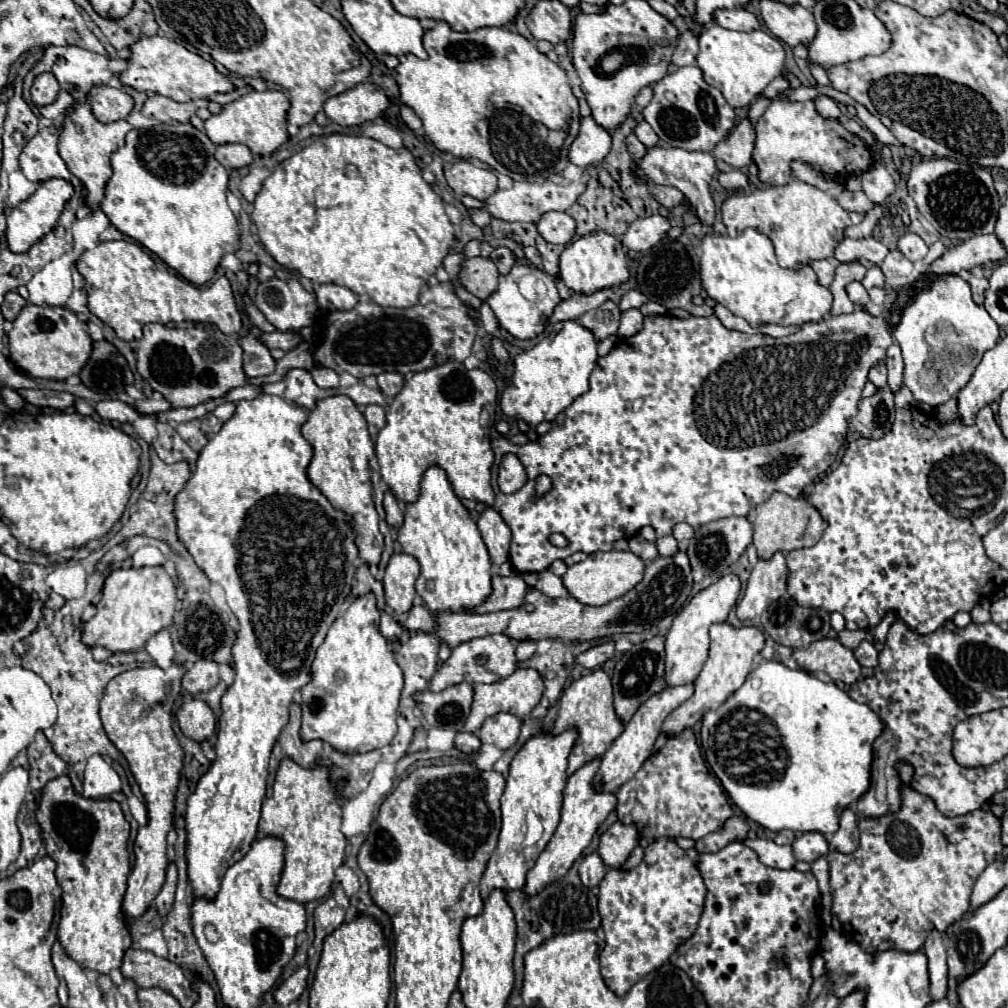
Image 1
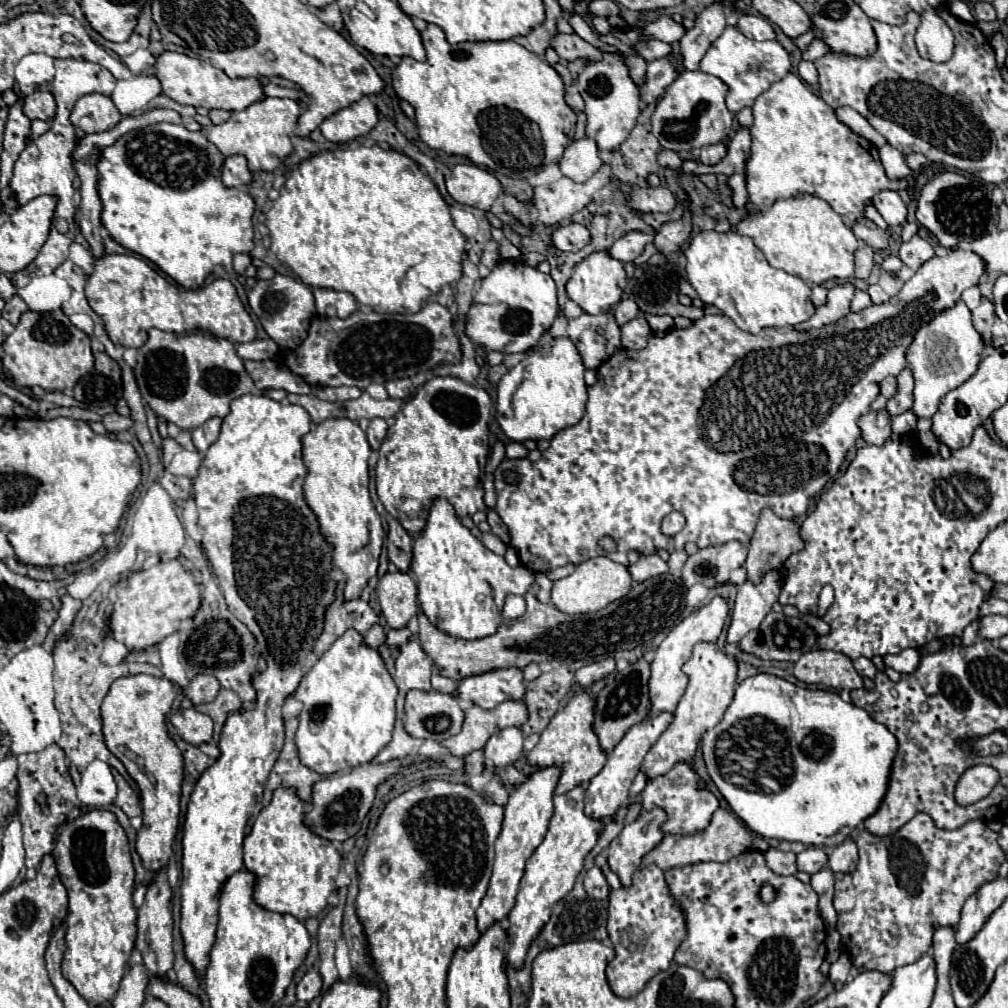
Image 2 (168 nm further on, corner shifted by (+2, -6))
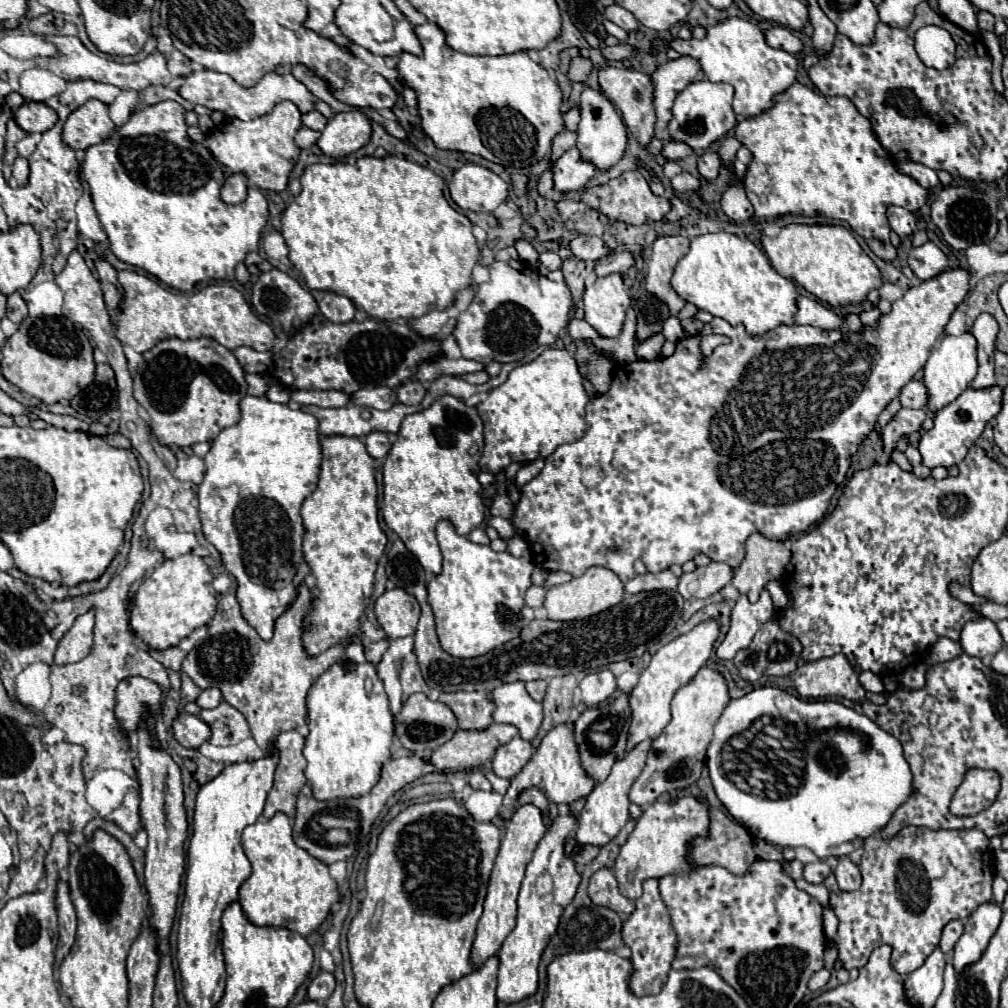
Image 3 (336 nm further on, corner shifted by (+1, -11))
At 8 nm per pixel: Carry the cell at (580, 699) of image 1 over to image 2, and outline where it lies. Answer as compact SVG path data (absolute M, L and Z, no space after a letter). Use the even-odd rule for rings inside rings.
M578 693L574 695L568 705L562 709L562 713L556 713L550 721L550 725L542 731L540 743L528 753L528 763L534 767L546 767L546 765L560 765L562 775L556 787L556 795L566 793L574 789L576 785L588 783L606 763L606 753L602 751L598 737L594 735L594 697L590 693Z

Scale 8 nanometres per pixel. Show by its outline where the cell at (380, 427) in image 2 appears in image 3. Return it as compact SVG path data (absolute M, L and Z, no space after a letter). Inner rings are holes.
M371 432L367 438L365 438L365 446L367 446L367 452L371 454L371 458L385 458L387 452L391 450L391 444L389 444L389 438L387 434L383 432Z

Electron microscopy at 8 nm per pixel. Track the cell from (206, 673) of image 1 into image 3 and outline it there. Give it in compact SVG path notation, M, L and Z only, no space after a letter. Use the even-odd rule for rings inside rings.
M207 688L207 690L203 690L203 692L199 694L197 704L199 704L201 708L217 708L217 706L221 704L221 700L223 700L223 696L221 696L219 688Z

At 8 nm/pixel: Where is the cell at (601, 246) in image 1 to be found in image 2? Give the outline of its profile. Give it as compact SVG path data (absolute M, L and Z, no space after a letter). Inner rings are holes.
M594 251L580 263L576 263L572 277L566 283L566 293L572 301L576 301L586 313L598 315L610 311L610 307L620 301L626 287L626 273L618 259L610 259L608 251Z

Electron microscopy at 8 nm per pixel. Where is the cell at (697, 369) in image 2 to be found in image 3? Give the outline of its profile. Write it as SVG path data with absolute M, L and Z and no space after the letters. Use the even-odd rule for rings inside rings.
M947 270L939 274L937 278L925 280L919 286L913 286L907 290L907 294L893 302L893 310L885 316L881 316L877 328L865 326L865 332L841 332L841 330L821 330L815 326L779 326L763 336L747 336L743 324L731 326L723 318L713 318L709 324L705 324L703 334L721 332L731 342L721 344L713 350L709 358L703 358L699 342L701 334L687 336L677 342L677 350L669 358L657 358L657 360L635 360L631 364L621 364L613 370L613 382L607 394L595 396L587 404L587 432L583 438L561 444L557 450L545 460L543 470L523 486L521 500L515 506L515 518L511 520L517 530L523 532L527 538L535 564L553 572L563 570L573 576L581 576L591 566L603 566L613 570L621 582L627 582L633 578L633 562L637 558L643 560L649 572L657 574L667 570L671 564L683 566L687 560L693 560L695 554L707 554L715 562L725 562L733 570L739 568L743 560L745 542L751 534L759 532L767 536L769 540L787 540L789 536L805 532L811 524L819 522L829 504L833 494L837 492L839 484L845 480L847 470L851 466L851 456L857 452L857 446L869 436L869 432L875 430L877 416L885 410L885 406L899 396L899 388L907 384L917 370L923 368L927 362L927 356L931 348L937 344L939 336L943 334L943 328L947 320L951 318L953 310L963 302L965 294L969 290L969 274L965 270ZM751 394L753 394L753 410L751 410ZM743 440L743 442L741 442ZM617 546L619 550L613 552L611 548Z

